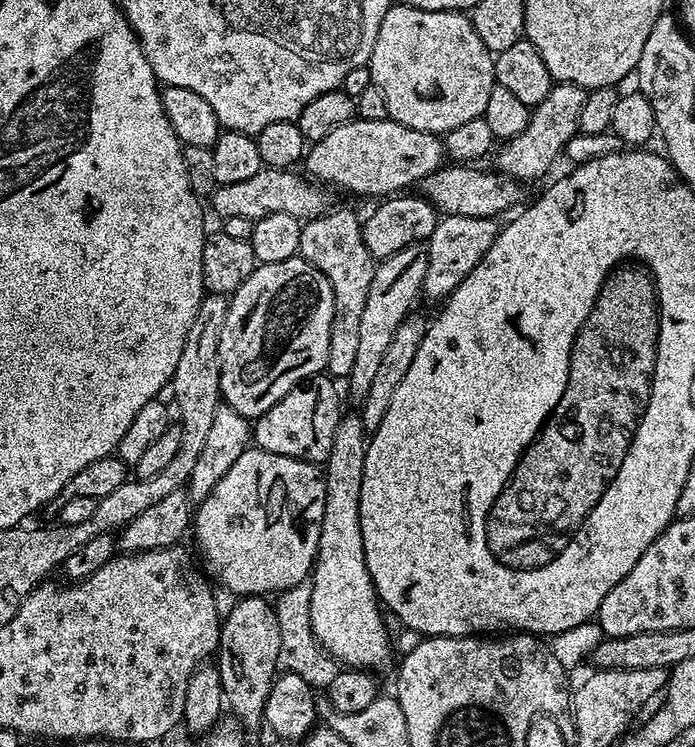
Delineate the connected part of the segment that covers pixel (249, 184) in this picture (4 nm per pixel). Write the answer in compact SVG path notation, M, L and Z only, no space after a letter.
M263 167L258 174L254 174L254 178L246 178L246 182L219 185L211 195L210 203L220 218L250 218L255 222L266 218L266 214L290 214L307 222L325 211L324 196L319 190L321 191L307 175L299 171Z

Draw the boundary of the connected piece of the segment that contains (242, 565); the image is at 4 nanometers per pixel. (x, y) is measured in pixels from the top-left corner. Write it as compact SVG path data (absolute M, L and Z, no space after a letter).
M252 446L242 454L242 458L238 458L238 462L234 462L234 466L230 466L230 470L226 470L222 482L218 482L218 486L214 486L214 490L210 490L206 499L199 501L194 512L194 536L196 532L196 544L200 547L205 562L208 563L209 569L207 568L207 571L213 577L216 575L230 591L236 592L237 597L264 596L269 594L268 592L279 594L286 591L290 586L298 586L309 579L312 566L316 562L318 538L322 530L322 510L326 510L326 486L324 485L323 471L317 465L308 464L305 460L295 460L294 458L263 452L261 448Z

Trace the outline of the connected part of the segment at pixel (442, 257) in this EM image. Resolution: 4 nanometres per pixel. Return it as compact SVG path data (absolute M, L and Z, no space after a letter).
M441 215L436 221L434 230L426 241L428 250L428 265L426 278L422 289L425 297L429 296L437 302L443 301L459 284L464 281L466 274L482 262L486 250L494 246L494 238L500 233L501 225L493 217L466 218L465 216Z

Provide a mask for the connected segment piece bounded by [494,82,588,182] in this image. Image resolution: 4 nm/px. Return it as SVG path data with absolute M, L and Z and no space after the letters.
M553 83L551 94L531 109L525 129L518 135L505 139L495 149L495 171L521 182L536 180L539 176L546 175L551 170L552 163L567 149L570 138L577 135L578 114L582 114L582 102L586 102L587 97L588 92L582 86Z

